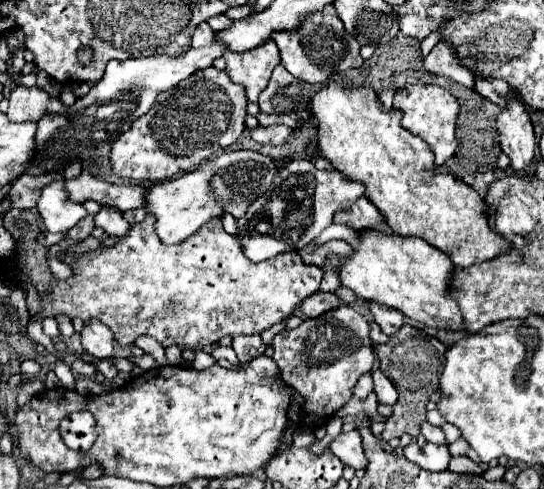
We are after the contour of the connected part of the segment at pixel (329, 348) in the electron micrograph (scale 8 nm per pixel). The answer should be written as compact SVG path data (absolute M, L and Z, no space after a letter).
M340 305L316 319L306 319L296 329L284 329L274 337L272 359L280 367L282 379L304 397L300 413L306 427L318 429L326 425L332 419L332 413L350 401L358 379L366 371L372 371L376 357L368 331L370 327L364 315L350 305Z

